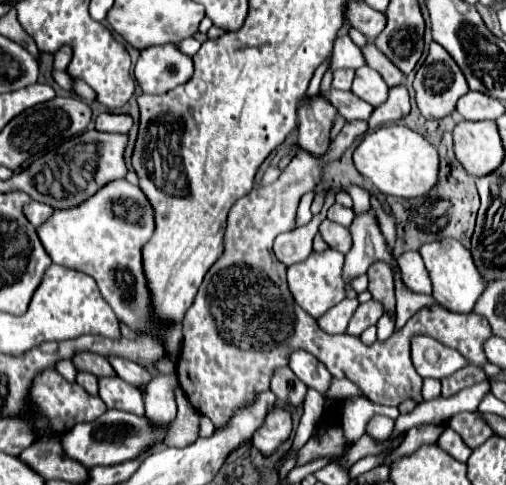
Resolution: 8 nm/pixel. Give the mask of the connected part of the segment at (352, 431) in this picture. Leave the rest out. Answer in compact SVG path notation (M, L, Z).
M365 396L343 398L343 402L341 402L341 422L343 422L343 428L345 428L345 436L347 436L347 440L351 444L357 442L365 434L367 422L375 414L397 418L399 410L397 408L389 408L389 406L373 404Z

